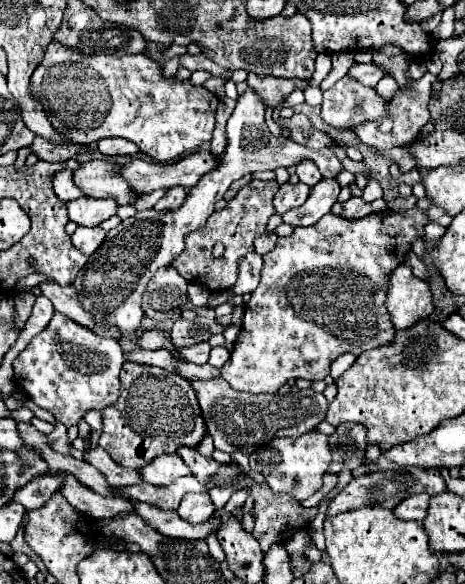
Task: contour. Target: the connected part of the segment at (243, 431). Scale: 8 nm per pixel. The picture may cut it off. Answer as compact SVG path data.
M223 378L215 380L191 380L199 398L199 406L203 410L203 418L207 422L209 434L215 440L215 448L227 454L243 450L251 454L255 448L267 444L273 438L291 436L297 438L309 430L313 430L327 412L327 400L323 394L313 388L281 394L247 394L233 390Z

